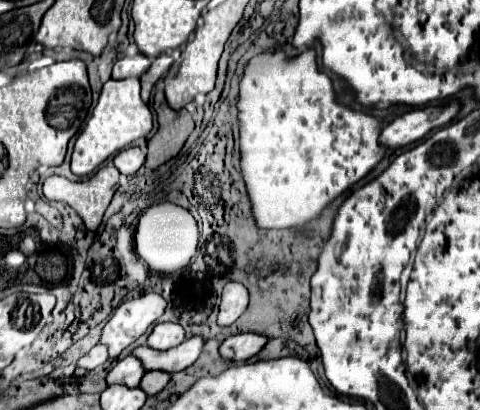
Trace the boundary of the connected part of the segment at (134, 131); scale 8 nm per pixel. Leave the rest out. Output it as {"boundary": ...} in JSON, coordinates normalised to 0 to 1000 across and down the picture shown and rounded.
{"boundary":[[[233,168],[229,195],[215,205],[206,249],[194,268],[194,283],[185,288],[181,307],[169,317],[169,327],[156,341],[152,385],[148,385],[148,420],[156,429],[173,434],[173,429],[194,424],[210,405],[210,395],[219,395],[227,380],[235,380],[240,371],[256,366],[260,356],[269,356],[285,337],[298,337],[315,322],[319,278],[315,278],[310,259],[294,244],[292,188],[273,185],[273,190],[240,195]]]}

